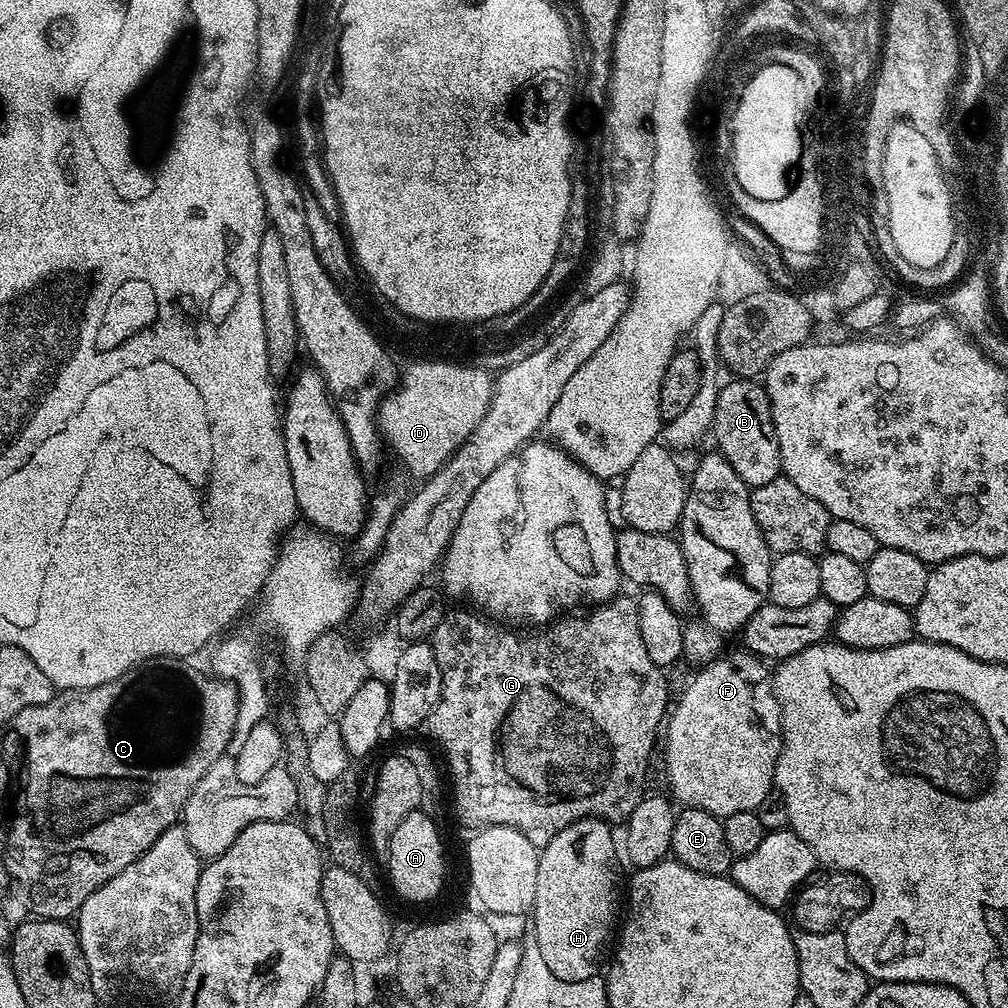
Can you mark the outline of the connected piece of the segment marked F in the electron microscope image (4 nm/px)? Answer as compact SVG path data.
M739 651L733 656L721 655L707 666L701 667L704 669L700 676L689 682L688 689L681 694L677 704L675 701L667 717L666 735L663 737L662 768L665 773L668 771L667 791L671 799L677 805L706 810L721 818L739 812L754 812L758 806L762 806L762 798L766 798L774 790L776 763L782 743L781 737L775 731L767 732L752 713L752 691L756 684L763 680L765 683L765 665L747 651Z

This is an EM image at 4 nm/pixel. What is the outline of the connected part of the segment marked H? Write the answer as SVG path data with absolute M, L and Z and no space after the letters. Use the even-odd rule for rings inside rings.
M588 816L566 826L566 830L558 830L547 846L539 849L537 894L530 911L530 928L536 933L538 950L542 950L546 966L566 982L582 982L601 971L604 947L608 939L610 944L618 928L618 840L612 837L612 828L609 821Z

